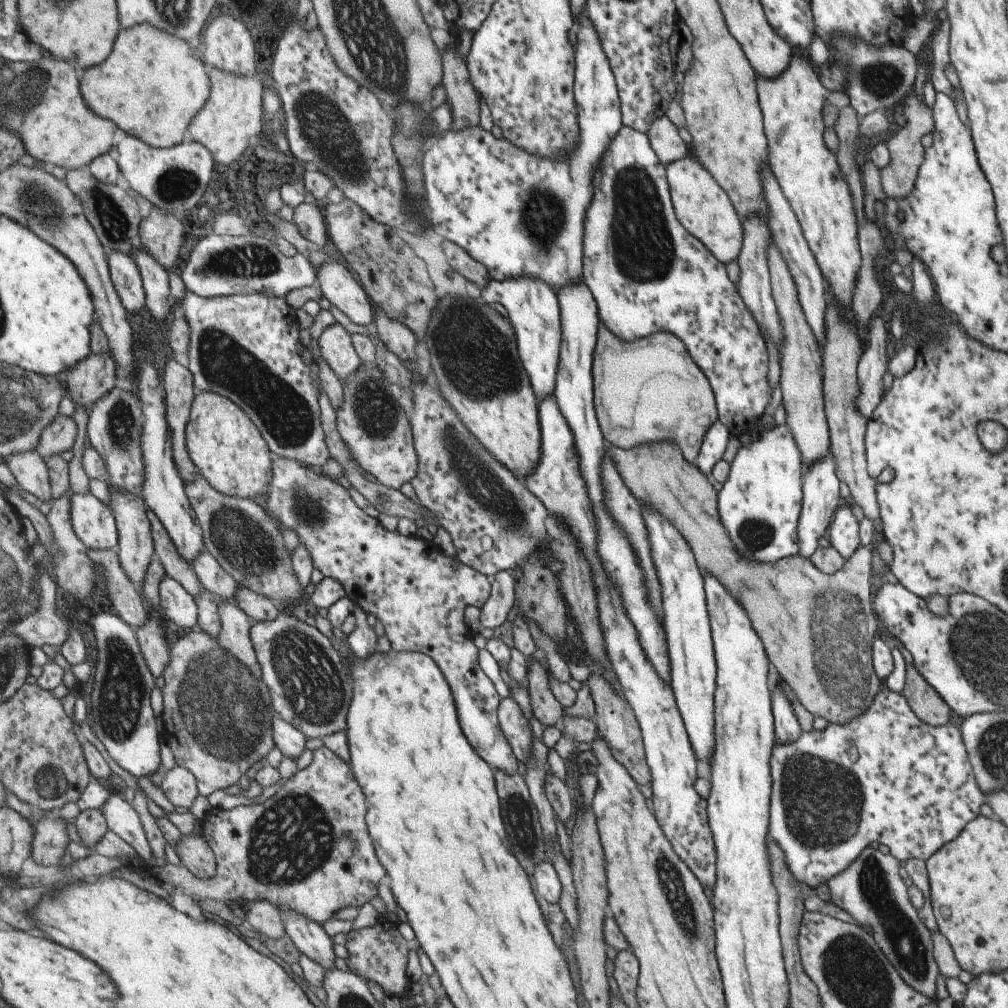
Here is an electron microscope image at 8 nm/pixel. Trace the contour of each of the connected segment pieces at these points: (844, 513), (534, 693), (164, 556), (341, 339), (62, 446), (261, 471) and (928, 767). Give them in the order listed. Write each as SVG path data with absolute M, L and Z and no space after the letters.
M848 501L838 506L828 524L826 539L845 559L860 546L858 524L858 519L853 516Z
M527 658L525 687L530 698L533 716L543 728L553 727L565 709L549 690L549 677L544 667L532 658Z
M148 510L146 515L152 536L152 549L164 568L165 574L175 580L175 582L178 582L183 587L183 590L186 590L192 597L195 594L199 594L204 588L199 584L192 565L187 564L177 554L169 535L165 532L163 525L155 514Z
M335 321L321 332L318 346L320 357L341 381L353 374L361 362L351 344L350 334Z
M56 417L47 428L40 430L38 442L34 449L42 459L59 455L73 446L76 425L72 417Z
M197 392L191 401L184 442L192 464L219 494L249 499L269 488L272 462L267 444L251 419L228 398Z
M882 686L877 692L877 696L870 701L870 708L865 712L857 714L845 724L827 724L821 730L811 730L800 732L799 738L791 744L777 744L776 741L771 748L771 758L769 758L769 772L771 774L771 794L769 797L769 820L767 820L767 837L783 852L783 860L787 870L797 882L807 884L809 888L815 888L818 884L827 883L833 876L837 876L841 870L847 868L851 860L858 858L864 848L870 846L872 842L879 844L886 843L891 854L900 857L902 860L919 859L926 861L942 844L953 840L959 836L959 832L969 824L971 820L979 815L979 806L986 802L986 795L979 790L969 758L959 734L959 728L952 723L941 726L929 726L921 722L911 708L907 706L907 701L901 692L893 692Z

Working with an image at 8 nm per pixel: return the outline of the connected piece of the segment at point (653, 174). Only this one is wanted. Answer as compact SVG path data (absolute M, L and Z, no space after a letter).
M622 125L617 134L609 140L609 146L607 146L605 154L601 152L601 160L599 160L595 172L593 172L593 180L595 180L593 182L595 192L593 192L593 200L591 200L589 212L585 214L585 232L583 232L582 280L595 299L599 321L603 322L603 326L613 336L617 336L623 342L633 342L633 340L645 338L645 336L649 336L653 332L668 332L669 334L673 334L675 338L679 338L691 360L701 369L701 372L709 381L715 399L716 420L719 420L729 430L731 436L738 437L744 432L755 431L757 418L763 413L773 392L773 388L770 388L767 383L767 350L765 349L761 332L759 332L755 320L751 318L749 310L745 308L745 304L743 304L736 286L727 277L724 264L721 264L714 256L711 256L705 245L701 244L701 241L697 240L694 236L691 236L683 228L682 224L679 224L677 218L675 218L664 165L657 160L655 152L651 150L647 136L633 128Z

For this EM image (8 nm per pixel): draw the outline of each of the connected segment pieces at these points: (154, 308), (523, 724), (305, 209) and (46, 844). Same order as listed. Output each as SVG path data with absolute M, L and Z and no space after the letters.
M140 245L131 252L131 257L141 277L144 306L154 322L159 320L161 323L169 314L169 308L172 308L167 271L155 262L155 258L147 256Z
M510 697L499 699L497 720L505 740L511 747L513 756L525 764L531 754L531 730L519 706Z
M304 201L293 209L292 222L297 226L297 232L300 232L303 238L315 243L318 247L325 245L326 224L319 209L312 201Z
M45 813L33 824L34 833L30 844L30 857L39 866L58 866L66 850L67 830L57 813Z

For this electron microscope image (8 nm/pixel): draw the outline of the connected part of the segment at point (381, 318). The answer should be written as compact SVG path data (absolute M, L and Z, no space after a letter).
M375 312L371 330L376 337L379 337L384 348L394 354L399 362L417 360L414 352L416 340L413 333L397 320L387 318L383 312Z

